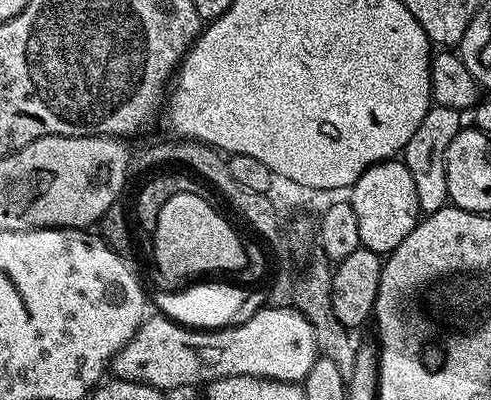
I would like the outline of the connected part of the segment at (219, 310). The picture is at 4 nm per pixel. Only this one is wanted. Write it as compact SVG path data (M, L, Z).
M230 281L228 283L200 282L189 284L192 286L185 290L183 287L174 291L157 290L152 297L153 306L155 303L157 307L155 310L183 327L220 329L229 328L242 321L247 321L254 313L257 313L259 309L267 304L266 293L260 289L262 287L249 289Z

